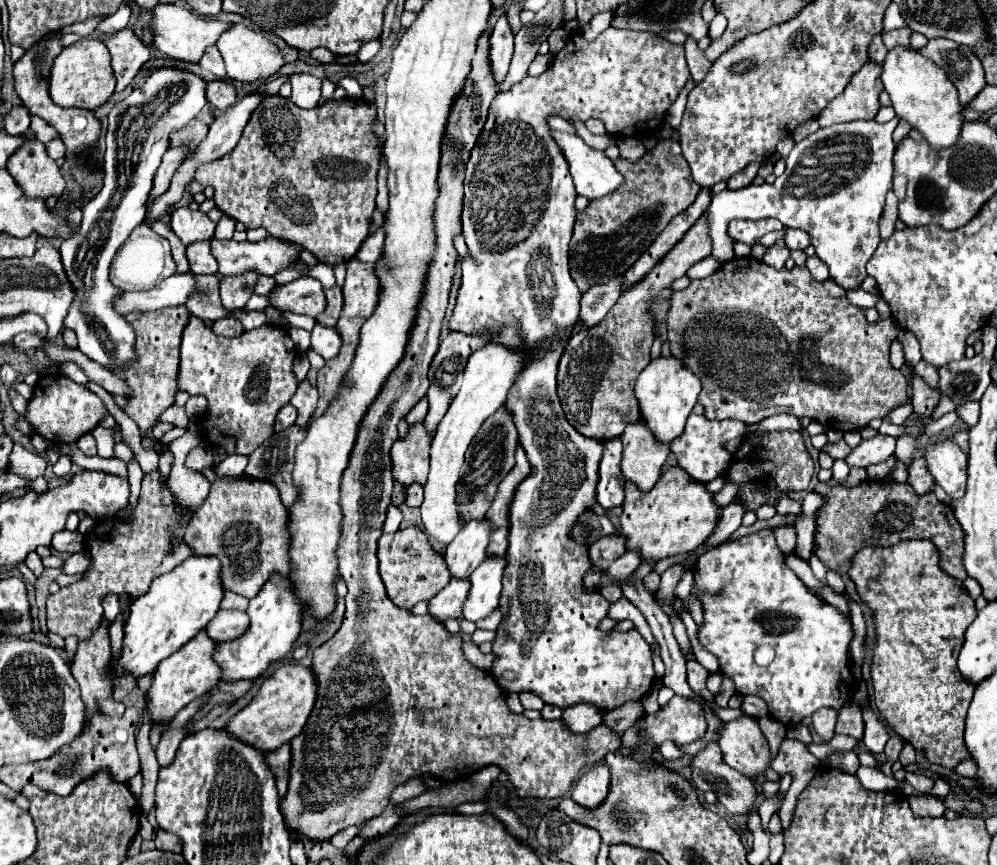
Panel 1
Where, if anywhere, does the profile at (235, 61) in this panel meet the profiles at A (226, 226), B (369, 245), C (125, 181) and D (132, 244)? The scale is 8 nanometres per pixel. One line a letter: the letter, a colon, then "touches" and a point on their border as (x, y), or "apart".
A: apart
B: apart
C: apart
D: apart

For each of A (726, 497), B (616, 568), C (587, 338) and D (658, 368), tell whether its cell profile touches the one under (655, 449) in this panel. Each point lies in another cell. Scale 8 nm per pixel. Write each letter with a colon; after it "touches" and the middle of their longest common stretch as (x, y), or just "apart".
A: apart
B: apart
C: touches (628, 424)
D: touches (652, 434)

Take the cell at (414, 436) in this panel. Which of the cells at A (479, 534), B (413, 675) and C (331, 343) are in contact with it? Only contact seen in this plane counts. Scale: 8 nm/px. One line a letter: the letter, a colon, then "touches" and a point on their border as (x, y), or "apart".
A: apart
B: touches (391, 459)
C: apart

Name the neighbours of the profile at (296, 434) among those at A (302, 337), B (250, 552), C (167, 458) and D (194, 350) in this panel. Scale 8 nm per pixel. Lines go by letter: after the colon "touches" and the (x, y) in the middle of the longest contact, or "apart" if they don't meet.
A: apart
B: touches (273, 484)
C: apart
D: touches (261, 443)

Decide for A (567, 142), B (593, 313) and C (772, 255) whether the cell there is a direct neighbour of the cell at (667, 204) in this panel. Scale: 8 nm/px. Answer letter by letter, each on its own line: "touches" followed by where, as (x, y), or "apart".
A: touches (617, 187)
B: touches (602, 283)
C: apart

